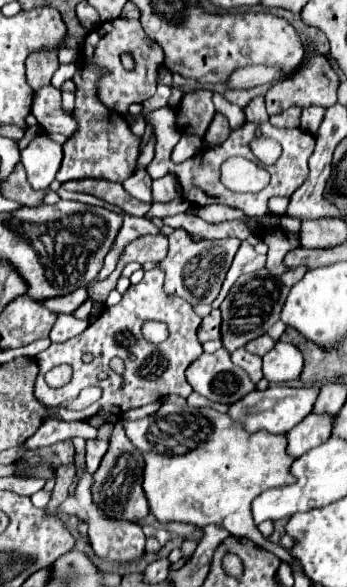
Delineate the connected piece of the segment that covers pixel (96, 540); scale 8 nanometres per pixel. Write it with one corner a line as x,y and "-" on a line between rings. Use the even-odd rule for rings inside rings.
76,466
76,476
78,476
76,490
60,506
60,512
72,512
74,516
78,516
80,520
84,520
88,524
90,544
92,544
98,558
104,558
104,560
110,560
110,562
128,562
128,560
140,558
144,554
144,542
146,542
142,528
136,522
106,516
104,510
100,510
98,504
92,500
92,480
94,480
92,474
86,468

